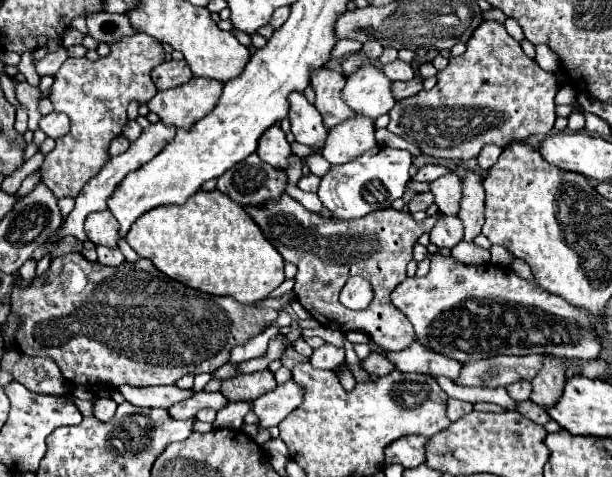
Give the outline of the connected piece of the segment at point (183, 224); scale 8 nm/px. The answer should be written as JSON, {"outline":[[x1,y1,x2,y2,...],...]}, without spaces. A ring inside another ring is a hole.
{"outline":[[200,190,198,194,190,196,188,202,182,206,158,206,158,210,142,214,142,218,138,218,138,222,134,222,134,226,130,228,126,242,136,250,138,256,152,260,154,266,166,276,202,292,232,296,240,304,254,304,266,298,274,288,278,288,286,280,284,260,280,258,278,250,274,250,274,246,262,236,260,228,242,210,242,206,224,196,220,190]]}

